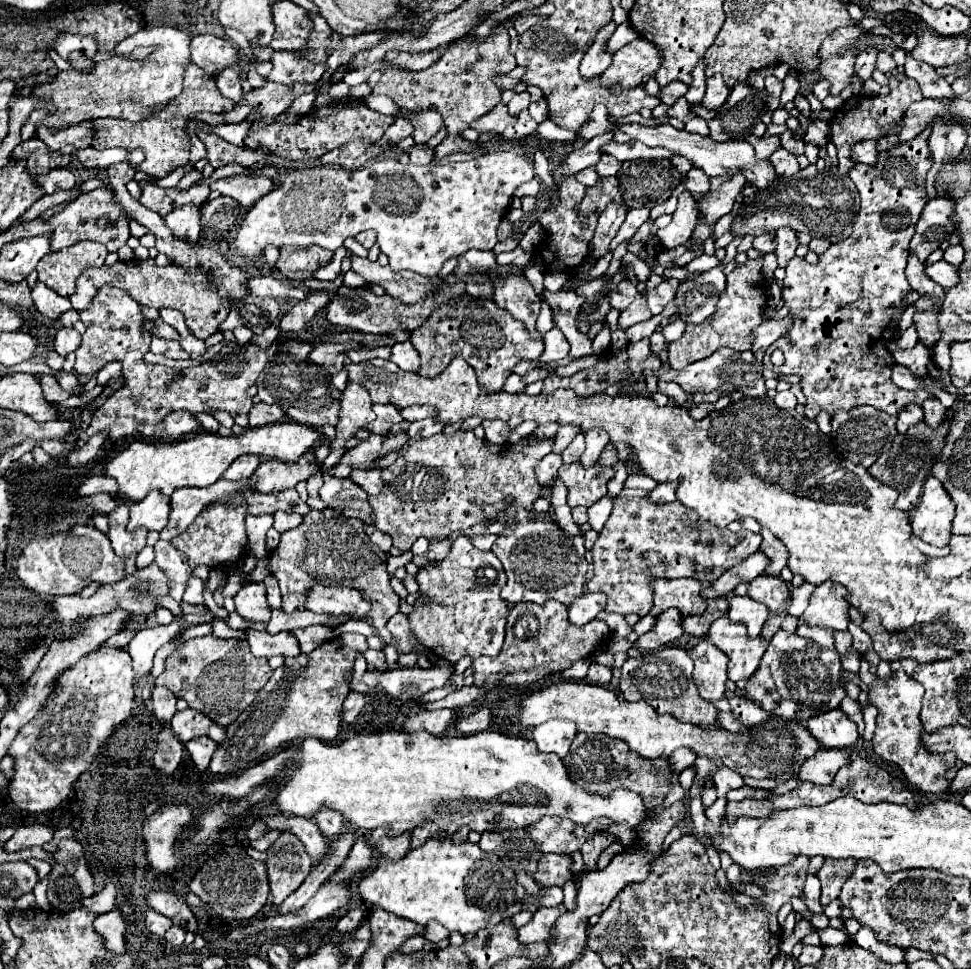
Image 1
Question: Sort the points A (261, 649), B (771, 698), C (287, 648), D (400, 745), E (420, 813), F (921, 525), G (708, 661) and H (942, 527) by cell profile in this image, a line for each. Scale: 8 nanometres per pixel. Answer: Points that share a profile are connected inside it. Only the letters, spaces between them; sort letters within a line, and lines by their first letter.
A C
B
D E
F H
G

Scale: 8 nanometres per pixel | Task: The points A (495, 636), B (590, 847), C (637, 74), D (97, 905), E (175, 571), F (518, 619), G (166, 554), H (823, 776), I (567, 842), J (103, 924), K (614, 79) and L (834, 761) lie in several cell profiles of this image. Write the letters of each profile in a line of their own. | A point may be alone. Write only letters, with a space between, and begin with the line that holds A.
A
B
C K
D
E G
F
H L
I
J

